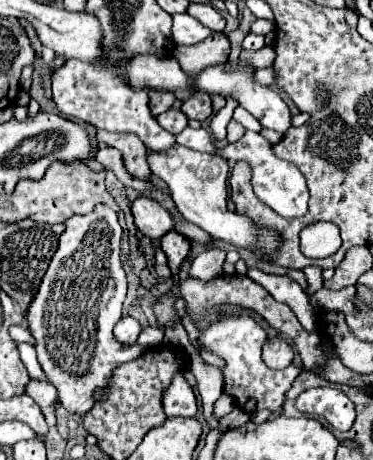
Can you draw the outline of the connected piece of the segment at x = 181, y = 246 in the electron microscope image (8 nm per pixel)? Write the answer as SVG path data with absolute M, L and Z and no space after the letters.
M172 230L172 232L168 232L166 236L162 236L160 248L162 248L162 252L164 252L166 258L168 258L168 266L170 266L172 272L176 274L176 272L178 272L178 266L182 264L182 260L184 260L184 258L188 256L188 252L190 252L190 240L188 240L184 234Z

